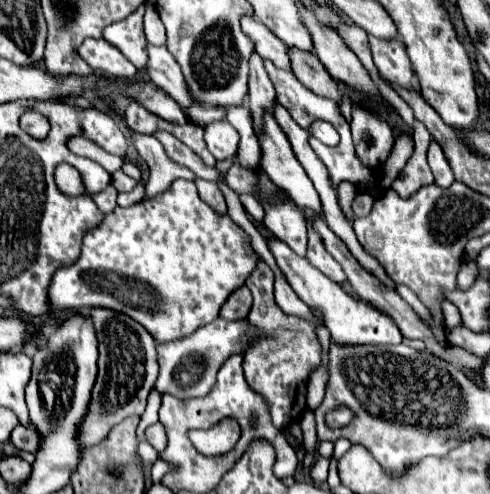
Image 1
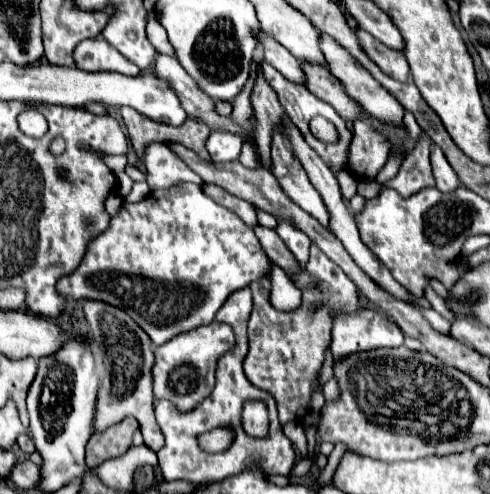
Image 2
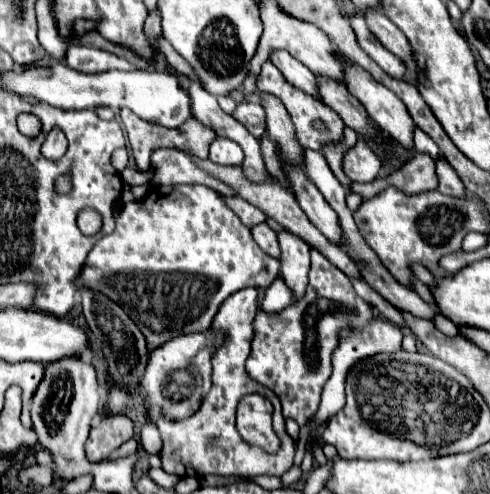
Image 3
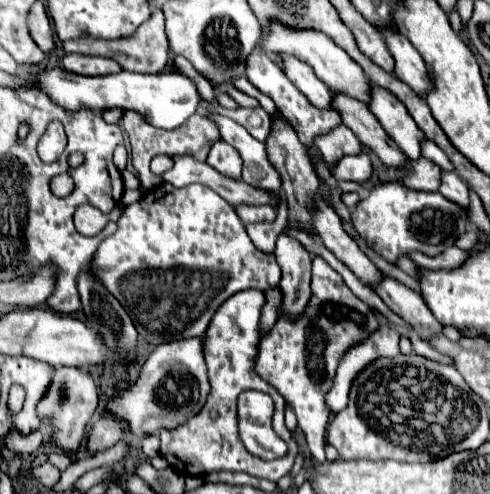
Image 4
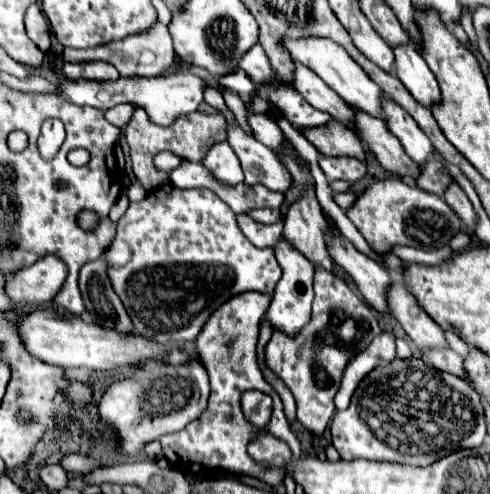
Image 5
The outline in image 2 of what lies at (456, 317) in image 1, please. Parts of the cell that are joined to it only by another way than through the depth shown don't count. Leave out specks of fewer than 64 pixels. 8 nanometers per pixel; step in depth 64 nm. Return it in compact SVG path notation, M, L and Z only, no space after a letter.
M428 286L428 288L424 288L424 298L430 302L430 306L436 310L436 312L440 312L444 318L448 318L448 320L456 320L456 314L452 312L452 310L448 310L448 306L446 306L446 302Z

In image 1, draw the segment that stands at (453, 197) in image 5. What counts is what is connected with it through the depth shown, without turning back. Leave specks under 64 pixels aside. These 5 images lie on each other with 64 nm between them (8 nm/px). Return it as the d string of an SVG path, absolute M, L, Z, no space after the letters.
M434 140L430 142L430 148L428 148L428 164L432 168L436 184L440 188L450 188L450 184L454 182L454 172L448 166L448 160L444 158L444 152L440 150L440 146Z

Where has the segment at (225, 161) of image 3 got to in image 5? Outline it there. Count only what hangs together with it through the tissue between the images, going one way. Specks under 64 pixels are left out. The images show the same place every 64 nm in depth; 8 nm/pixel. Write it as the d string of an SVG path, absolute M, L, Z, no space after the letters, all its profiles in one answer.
M218 142L210 148L202 164L220 180L220 184L240 184L244 180L240 160L228 142Z

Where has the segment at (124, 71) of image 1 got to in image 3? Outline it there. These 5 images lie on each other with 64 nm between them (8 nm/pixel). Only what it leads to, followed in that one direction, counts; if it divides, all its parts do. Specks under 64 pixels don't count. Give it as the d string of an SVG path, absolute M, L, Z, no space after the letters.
M82 46L68 48L66 64L70 68L76 68L78 72L88 72L88 74L108 72L108 70L134 70L130 62L118 58L116 54L96 48L82 48Z

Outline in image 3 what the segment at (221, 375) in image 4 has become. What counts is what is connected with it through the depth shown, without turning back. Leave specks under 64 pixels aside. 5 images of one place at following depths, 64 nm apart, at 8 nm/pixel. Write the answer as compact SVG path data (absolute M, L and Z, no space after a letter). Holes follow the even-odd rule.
M244 288L244 292L232 294L222 306L220 312L212 320L214 332L224 334L224 344L212 354L212 390L204 398L202 406L198 412L190 418L176 420L176 422L166 422L158 420L156 426L162 436L162 468L170 474L176 474L180 478L184 476L206 476L206 474L218 474L218 476L282 476L286 470L292 468L294 460L294 440L288 436L286 426L284 426L284 416L282 416L282 406L278 396L270 390L264 388L262 384L256 384L244 368L250 350L252 350L252 320L256 318L258 312L258 290L256 288ZM246 394L262 394L266 396L272 406L274 406L274 432L278 434L282 448L276 454L266 454L260 450L250 448L238 434L236 430L236 406L238 400Z

